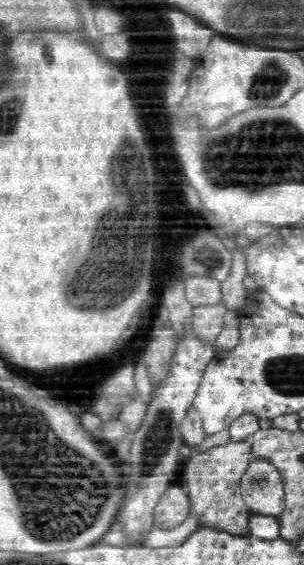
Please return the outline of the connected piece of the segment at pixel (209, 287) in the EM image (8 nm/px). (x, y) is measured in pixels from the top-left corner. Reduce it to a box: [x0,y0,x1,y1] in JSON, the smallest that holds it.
[183,277,223,309]

